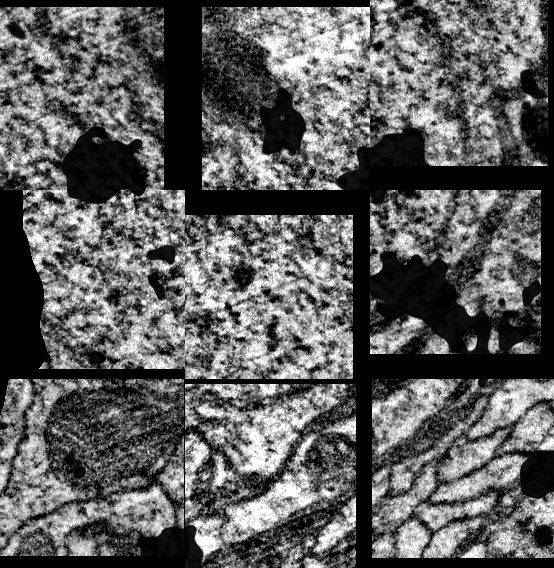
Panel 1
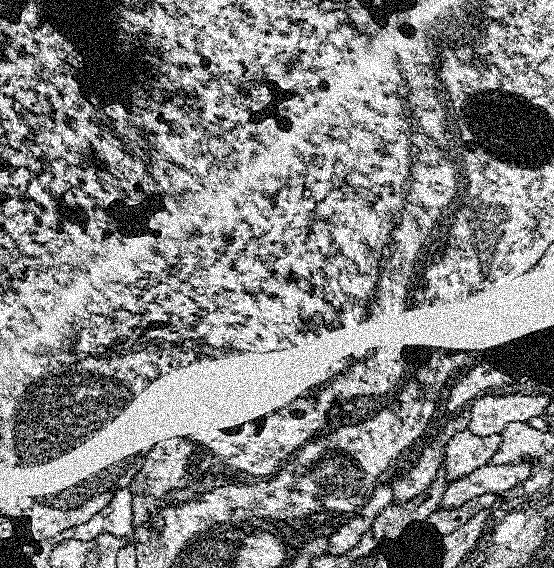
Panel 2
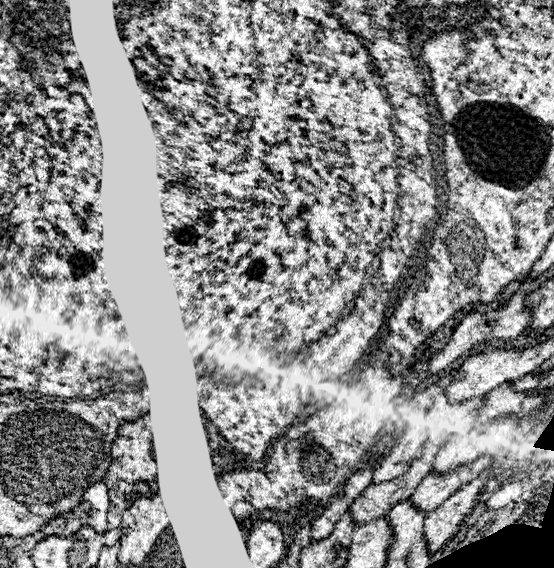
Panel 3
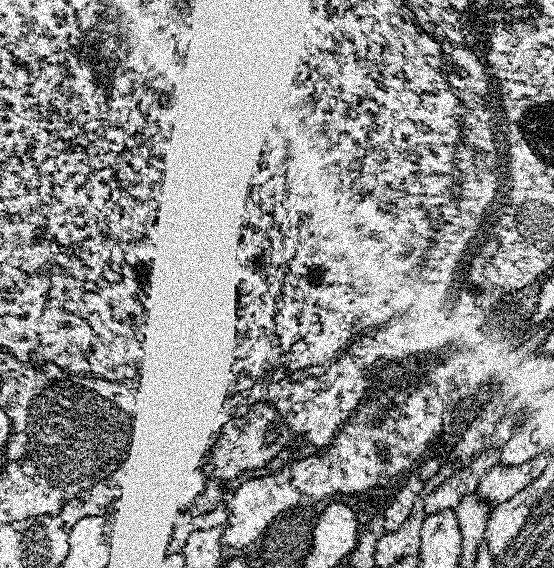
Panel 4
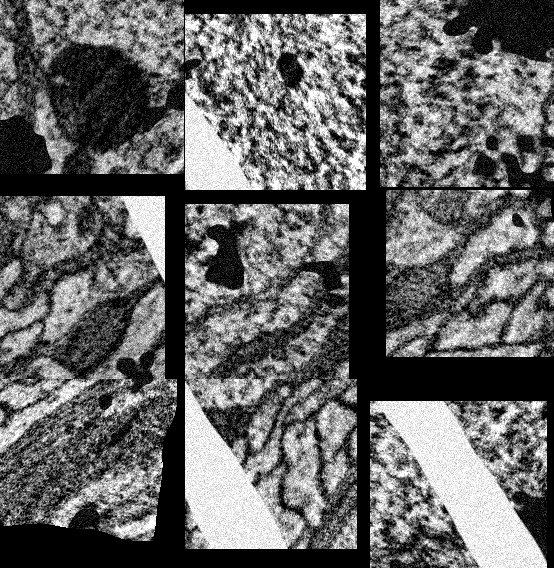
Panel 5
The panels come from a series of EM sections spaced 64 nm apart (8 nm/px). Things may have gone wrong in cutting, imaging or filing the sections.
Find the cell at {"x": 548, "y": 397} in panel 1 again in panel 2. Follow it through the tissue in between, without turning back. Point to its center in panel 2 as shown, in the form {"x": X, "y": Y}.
{"x": 489, "y": 415}

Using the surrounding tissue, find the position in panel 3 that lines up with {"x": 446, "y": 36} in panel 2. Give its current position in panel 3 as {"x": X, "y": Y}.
{"x": 443, "y": 52}

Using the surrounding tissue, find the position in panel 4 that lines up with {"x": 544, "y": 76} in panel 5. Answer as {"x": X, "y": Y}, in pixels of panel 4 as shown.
{"x": 448, "y": 116}

